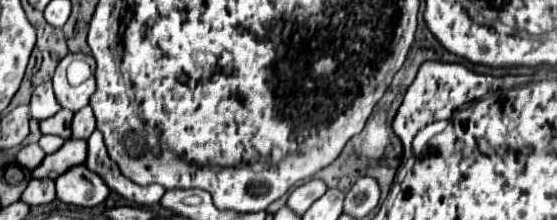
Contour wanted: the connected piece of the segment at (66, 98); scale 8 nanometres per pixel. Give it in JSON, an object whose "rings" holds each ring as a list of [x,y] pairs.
{"rings":[[[69,53],[65,59],[61,59],[61,63],[57,65],[57,71],[53,75],[53,89],[55,89],[55,97],[59,101],[59,105],[63,109],[69,109],[73,113],[77,113],[79,109],[83,109],[87,103],[89,103],[89,97],[93,95],[95,91],[95,75],[91,75],[85,83],[81,83],[79,87],[71,87],[67,83],[67,77],[65,77],[65,69],[67,65],[73,61],[73,59],[85,59],[87,63],[91,63],[91,67],[95,67],[93,59],[91,57],[85,57],[85,55],[73,55]]]}

